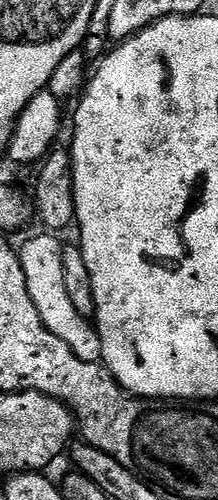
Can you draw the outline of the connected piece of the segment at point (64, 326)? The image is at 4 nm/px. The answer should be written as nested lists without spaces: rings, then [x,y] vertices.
[[[44,234],[45,236],[33,236],[25,245],[20,245],[19,255],[23,274],[27,278],[27,294],[31,294],[31,302],[35,302],[35,310],[39,310],[39,318],[83,362],[98,363],[103,354],[101,345],[101,336],[97,333],[96,327],[88,319],[80,316],[78,310],[75,310],[71,297],[67,294],[66,283],[63,274],[63,254],[64,247],[58,237],[53,234]]]

